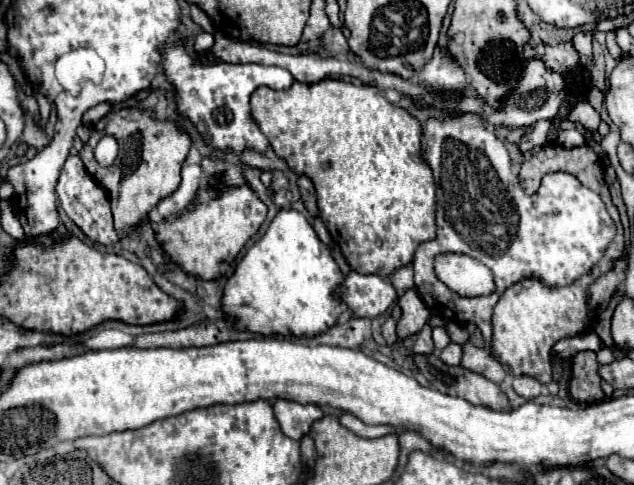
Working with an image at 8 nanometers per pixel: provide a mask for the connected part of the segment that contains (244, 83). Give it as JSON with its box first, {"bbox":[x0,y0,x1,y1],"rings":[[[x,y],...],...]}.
{"bbox":[162,44,292,154],"rings":[[[172,44],[164,48],[162,68],[168,80],[176,86],[178,110],[186,118],[190,118],[206,142],[218,146],[220,150],[232,148],[236,154],[245,148],[254,148],[256,152],[264,153],[268,150],[268,138],[262,134],[258,124],[250,114],[250,96],[256,88],[282,88],[288,90],[292,84],[292,74],[278,66],[264,66],[264,64],[212,64],[206,66],[202,62],[208,56],[190,56],[184,50],[184,44]]]}

